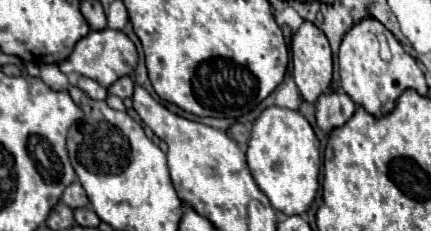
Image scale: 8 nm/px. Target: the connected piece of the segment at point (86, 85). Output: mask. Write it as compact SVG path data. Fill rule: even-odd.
M81 76L81 78L77 80L77 86L79 86L83 92L87 92L91 98L95 98L95 100L105 100L105 96L107 96L107 90L105 90L99 82L95 82L95 80L91 80L91 78L85 78L85 76Z

